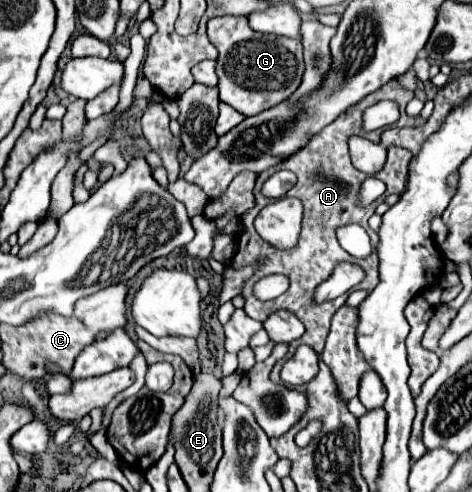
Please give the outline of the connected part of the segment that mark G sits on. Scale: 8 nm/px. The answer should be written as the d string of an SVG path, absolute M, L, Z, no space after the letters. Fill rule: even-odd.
M220 16L208 22L208 40L220 52L218 56L218 88L220 100L230 104L244 116L256 116L280 102L284 102L298 86L304 74L302 42L254 32L246 16Z

